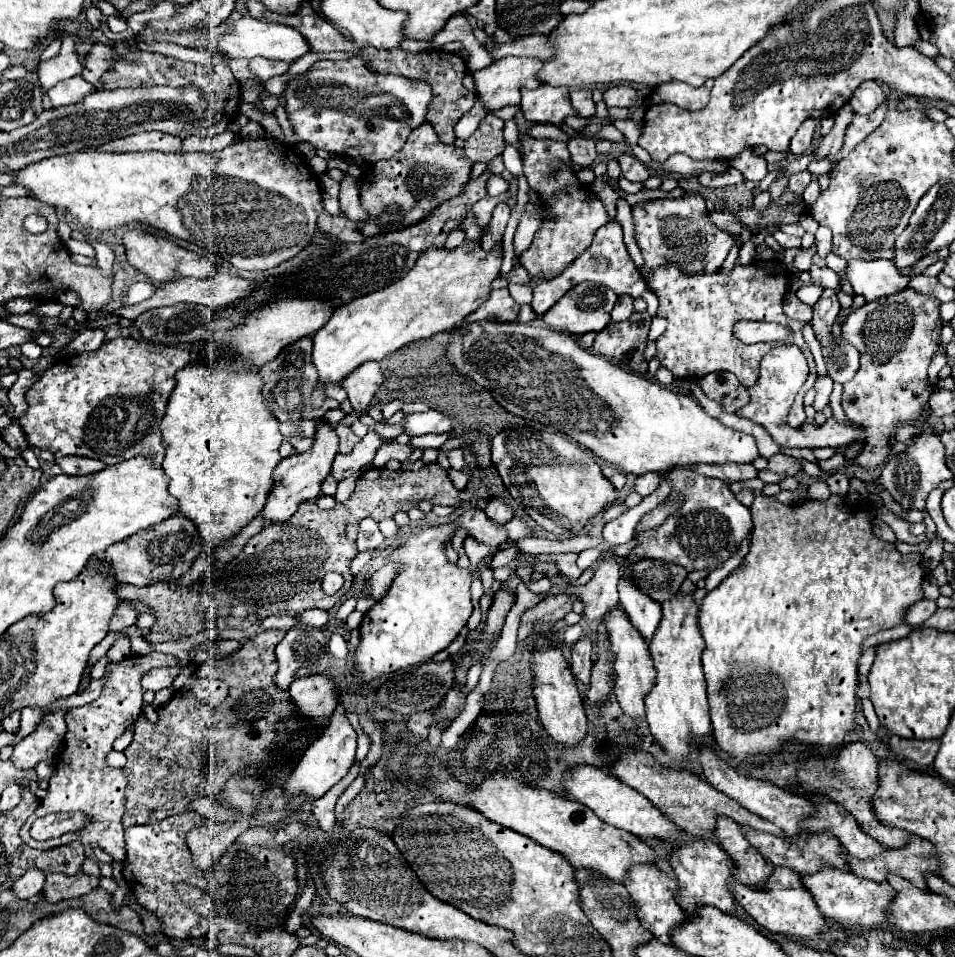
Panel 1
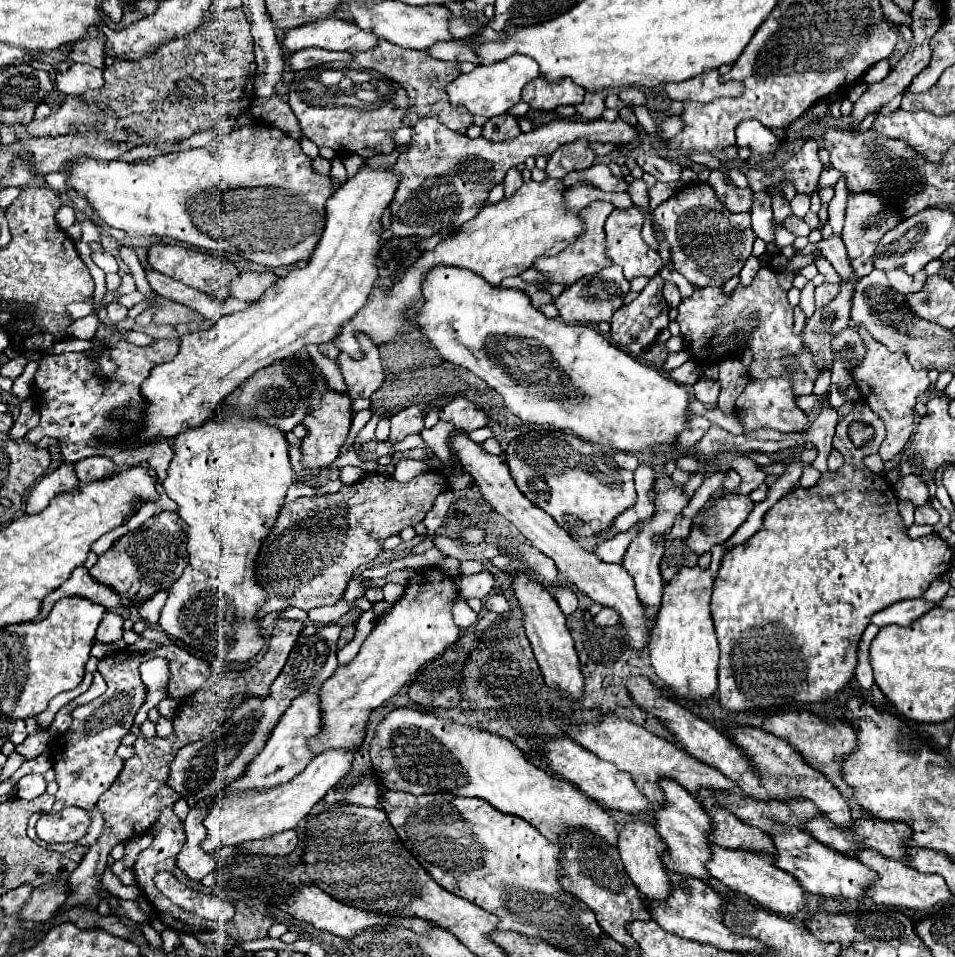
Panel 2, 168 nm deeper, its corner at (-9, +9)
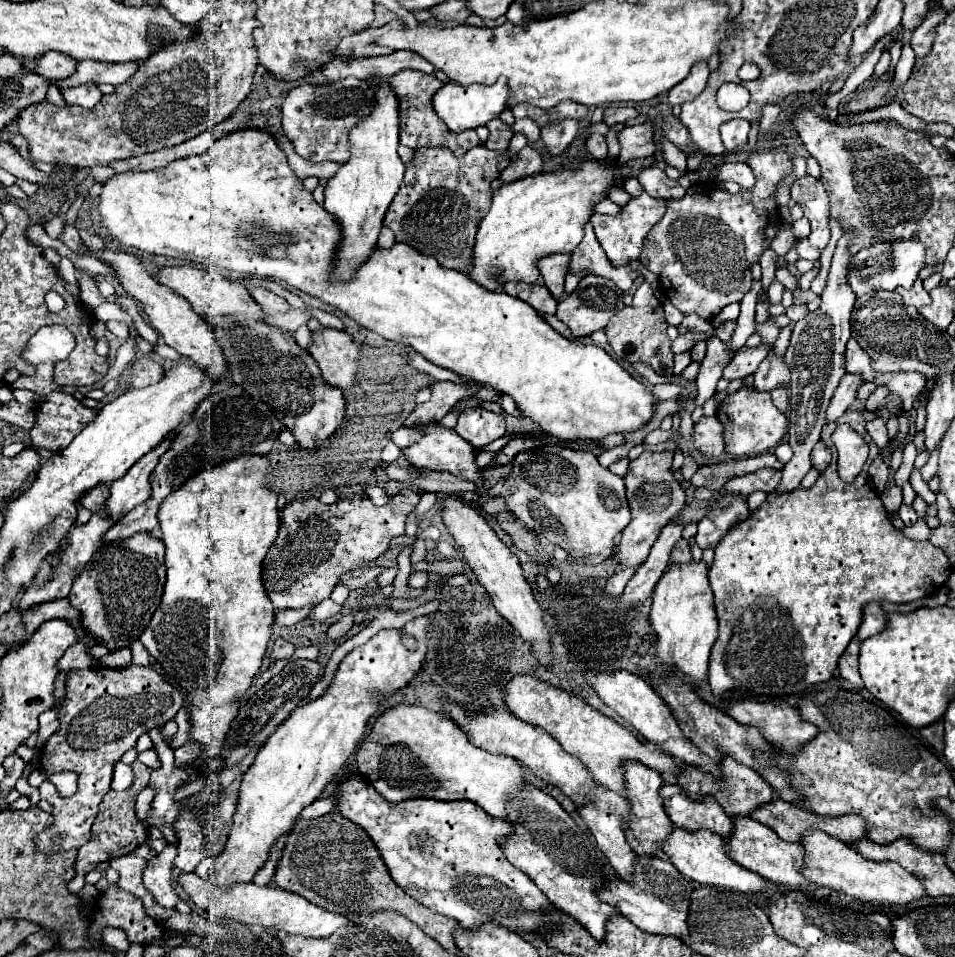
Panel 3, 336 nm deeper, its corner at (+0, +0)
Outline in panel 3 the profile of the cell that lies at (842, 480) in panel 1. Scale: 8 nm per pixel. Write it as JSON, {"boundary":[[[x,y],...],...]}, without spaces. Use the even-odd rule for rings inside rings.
{"boundary":[[[820,440],[814,450],[812,450],[812,466],[818,470],[818,472],[824,472],[826,466],[830,464],[830,448]]]}

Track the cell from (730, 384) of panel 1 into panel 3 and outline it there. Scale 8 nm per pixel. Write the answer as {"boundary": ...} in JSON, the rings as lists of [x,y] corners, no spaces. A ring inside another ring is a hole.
{"boundary":[[[760,344],[758,348],[740,348],[738,354],[734,356],[734,360],[726,366],[724,370],[724,378],[734,380],[734,378],[746,378],[750,374],[756,372],[758,364],[770,354],[772,346],[770,344]]]}

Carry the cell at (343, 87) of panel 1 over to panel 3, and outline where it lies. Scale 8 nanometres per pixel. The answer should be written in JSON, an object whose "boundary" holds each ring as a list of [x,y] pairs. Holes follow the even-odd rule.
{"boundary":[[[346,78],[336,84],[314,88],[310,84],[296,86],[290,90],[288,98],[282,104],[282,132],[292,140],[294,150],[310,160],[310,162],[322,162],[322,160],[334,160],[334,162],[346,162],[348,160],[348,130],[356,124],[356,120],[370,114],[374,106],[374,92],[366,80]]]}

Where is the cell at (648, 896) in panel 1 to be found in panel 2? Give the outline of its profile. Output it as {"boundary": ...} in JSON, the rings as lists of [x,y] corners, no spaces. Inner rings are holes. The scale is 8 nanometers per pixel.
{"boundary":[[[629,823],[625,829],[621,829],[621,841],[619,841],[619,855],[625,865],[627,875],[637,885],[641,895],[645,895],[649,901],[663,903],[671,895],[671,881],[667,875],[667,869],[661,861],[661,855],[665,853],[667,845],[659,837],[659,833],[645,823]]]}

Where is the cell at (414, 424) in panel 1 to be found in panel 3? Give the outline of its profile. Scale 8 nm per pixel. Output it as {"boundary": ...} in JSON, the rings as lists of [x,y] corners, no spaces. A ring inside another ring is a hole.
{"boundary":[[[468,408],[460,414],[456,430],[472,446],[486,446],[506,434],[506,420],[484,408]]]}

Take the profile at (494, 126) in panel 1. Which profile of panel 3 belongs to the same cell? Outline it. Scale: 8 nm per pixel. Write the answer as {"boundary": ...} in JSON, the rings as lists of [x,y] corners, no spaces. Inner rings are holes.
{"boundary":[[[502,130],[502,132],[492,132],[486,140],[486,148],[488,150],[494,150],[494,152],[504,152],[508,150],[508,144],[510,144],[510,138],[512,138],[512,130]]]}

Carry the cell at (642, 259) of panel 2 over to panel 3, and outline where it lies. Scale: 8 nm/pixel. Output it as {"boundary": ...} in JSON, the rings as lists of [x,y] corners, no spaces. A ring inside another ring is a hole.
{"boundary":[[[642,192],[638,198],[632,198],[618,216],[602,216],[602,214],[594,214],[590,218],[592,226],[594,226],[594,234],[600,242],[600,246],[604,248],[608,260],[614,266],[622,266],[628,264],[634,258],[640,258],[640,250],[642,250],[642,242],[646,238],[646,234],[650,232],[650,228],[664,216],[666,212],[666,202],[660,202],[658,198],[648,196],[646,192]]]}

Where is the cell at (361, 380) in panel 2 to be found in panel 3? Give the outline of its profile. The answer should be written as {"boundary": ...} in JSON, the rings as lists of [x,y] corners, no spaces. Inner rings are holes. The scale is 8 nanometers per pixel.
{"boundary":[[[320,326],[312,332],[308,352],[318,362],[322,378],[328,380],[328,384],[340,390],[348,390],[354,384],[360,346],[346,332]]]}

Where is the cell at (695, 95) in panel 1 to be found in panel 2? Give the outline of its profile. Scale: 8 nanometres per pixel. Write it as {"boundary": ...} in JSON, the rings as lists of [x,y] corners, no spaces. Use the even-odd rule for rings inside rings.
{"boundary":[[[711,69],[709,73],[703,73],[703,77],[687,79],[681,83],[667,83],[665,91],[667,91],[669,99],[675,99],[675,101],[709,103],[709,101],[721,97],[719,73],[715,69]]]}

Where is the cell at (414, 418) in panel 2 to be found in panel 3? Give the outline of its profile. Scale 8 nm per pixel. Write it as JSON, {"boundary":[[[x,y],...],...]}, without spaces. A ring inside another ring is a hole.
{"boundary":[[[436,382],[432,384],[432,400],[426,404],[420,404],[404,422],[404,426],[418,426],[428,422],[440,422],[458,402],[472,398],[476,392],[476,386],[472,382]]]}

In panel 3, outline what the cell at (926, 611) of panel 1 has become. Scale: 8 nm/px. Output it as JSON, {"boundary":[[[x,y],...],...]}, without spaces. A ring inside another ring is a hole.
{"boundary":[[[872,602],[872,604],[868,604],[868,606],[862,610],[862,624],[860,624],[856,636],[858,636],[860,640],[866,640],[868,636],[874,636],[874,634],[878,634],[880,630],[884,630],[884,624],[886,624],[886,614],[884,614],[884,610],[882,610],[876,602]]]}

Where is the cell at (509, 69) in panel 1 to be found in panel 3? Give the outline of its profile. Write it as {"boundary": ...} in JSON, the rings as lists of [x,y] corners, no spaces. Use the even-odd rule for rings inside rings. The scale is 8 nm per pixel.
{"boundary":[[[500,78],[500,82],[496,82],[492,86],[472,84],[466,88],[460,84],[454,84],[454,82],[446,82],[432,96],[432,106],[434,106],[434,112],[438,114],[438,118],[448,126],[448,130],[454,134],[460,134],[464,130],[484,126],[488,120],[498,118],[498,114],[506,108],[506,98],[508,98],[508,84],[504,82],[504,78]]]}

